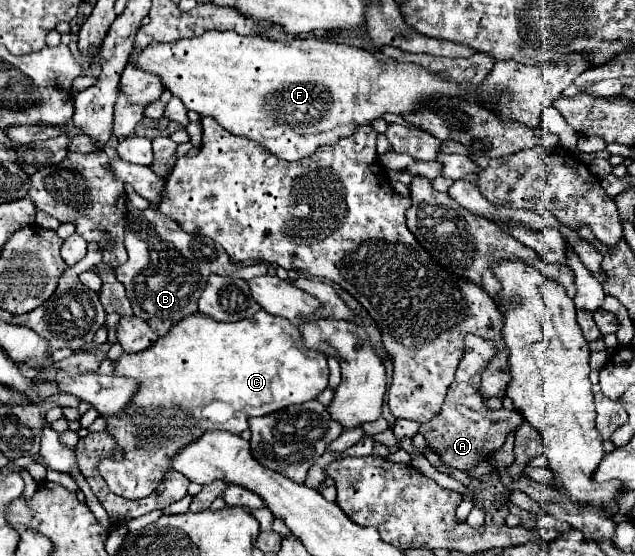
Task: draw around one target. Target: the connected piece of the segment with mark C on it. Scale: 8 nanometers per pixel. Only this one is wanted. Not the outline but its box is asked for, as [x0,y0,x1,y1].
[99,311,329,499]

